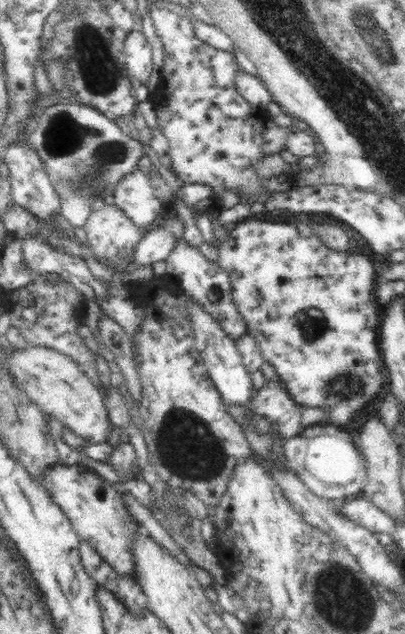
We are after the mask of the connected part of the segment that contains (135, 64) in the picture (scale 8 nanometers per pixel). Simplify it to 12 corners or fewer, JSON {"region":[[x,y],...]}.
{"region":[[141,29],[124,35],[131,79],[145,85],[153,71],[151,44]]}

